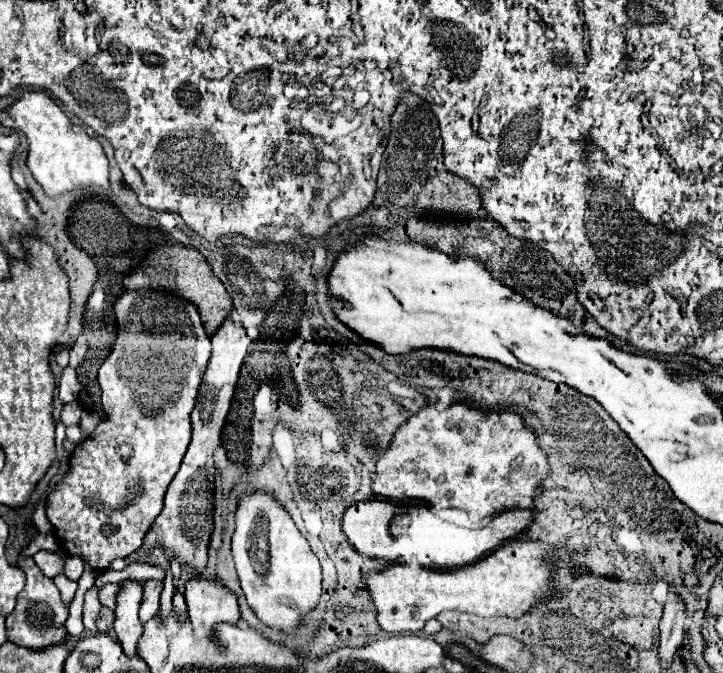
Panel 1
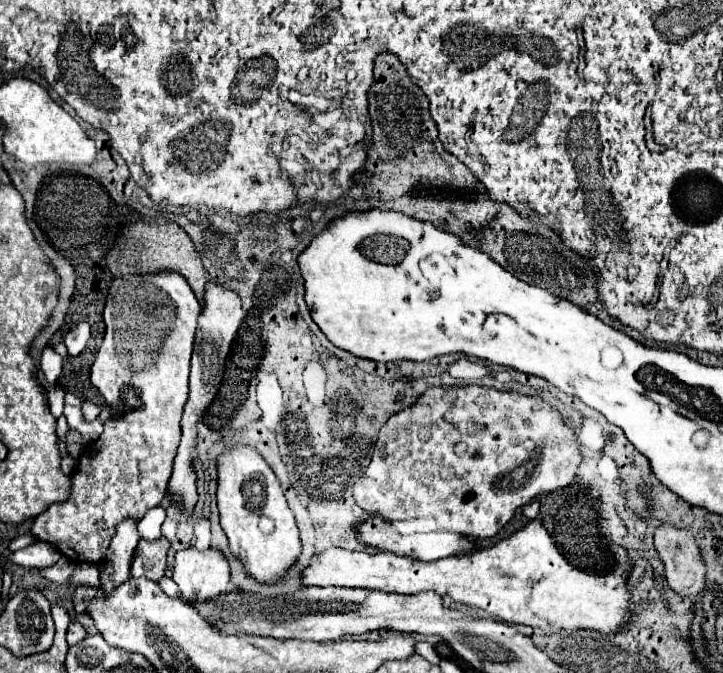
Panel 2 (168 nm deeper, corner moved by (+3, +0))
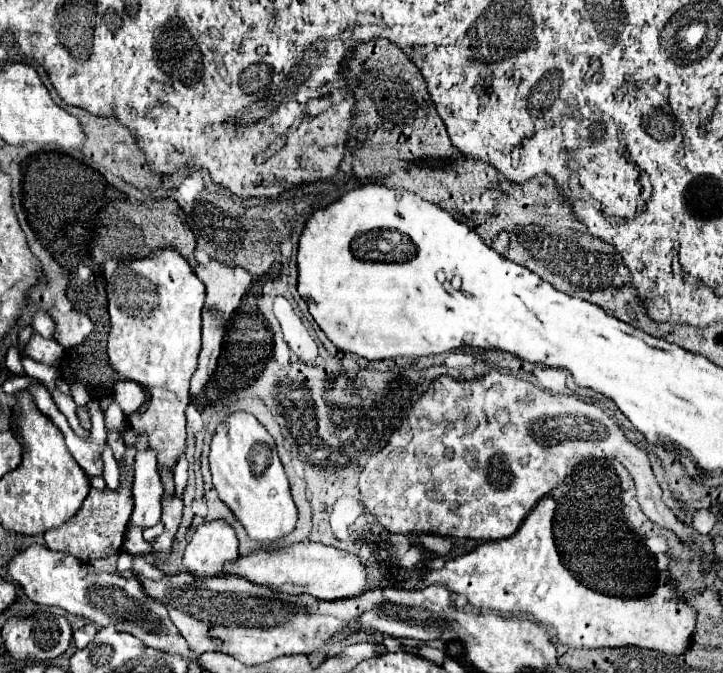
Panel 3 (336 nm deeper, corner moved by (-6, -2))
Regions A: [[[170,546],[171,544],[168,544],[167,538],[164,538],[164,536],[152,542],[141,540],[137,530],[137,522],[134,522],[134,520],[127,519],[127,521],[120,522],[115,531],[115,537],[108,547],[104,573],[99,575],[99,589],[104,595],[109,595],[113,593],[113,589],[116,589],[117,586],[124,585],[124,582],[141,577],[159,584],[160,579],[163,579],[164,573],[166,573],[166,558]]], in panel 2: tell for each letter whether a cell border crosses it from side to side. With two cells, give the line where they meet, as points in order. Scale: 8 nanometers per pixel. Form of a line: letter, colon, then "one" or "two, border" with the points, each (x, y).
A: two, border (141, 540), (135, 546), (135, 550), (132, 553), (130, 568), (132, 577)

